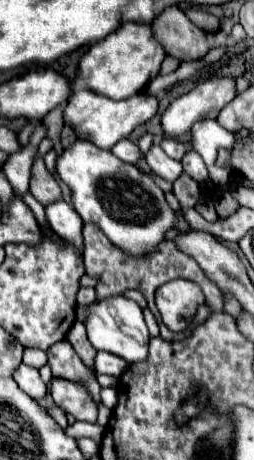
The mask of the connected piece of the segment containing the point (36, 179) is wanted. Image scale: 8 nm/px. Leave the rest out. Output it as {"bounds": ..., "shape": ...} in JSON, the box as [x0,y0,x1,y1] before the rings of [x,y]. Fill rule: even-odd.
{"bounds":[30,160,62,206],"shape":[[[36,160],[32,164],[32,178],[30,178],[30,194],[42,204],[48,206],[52,202],[62,200],[62,192],[54,176],[46,170],[42,160]]]}

